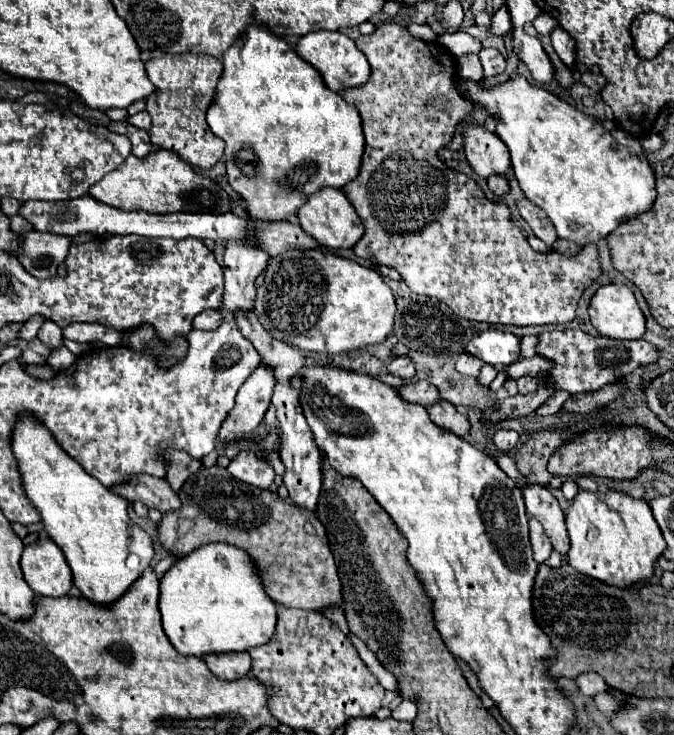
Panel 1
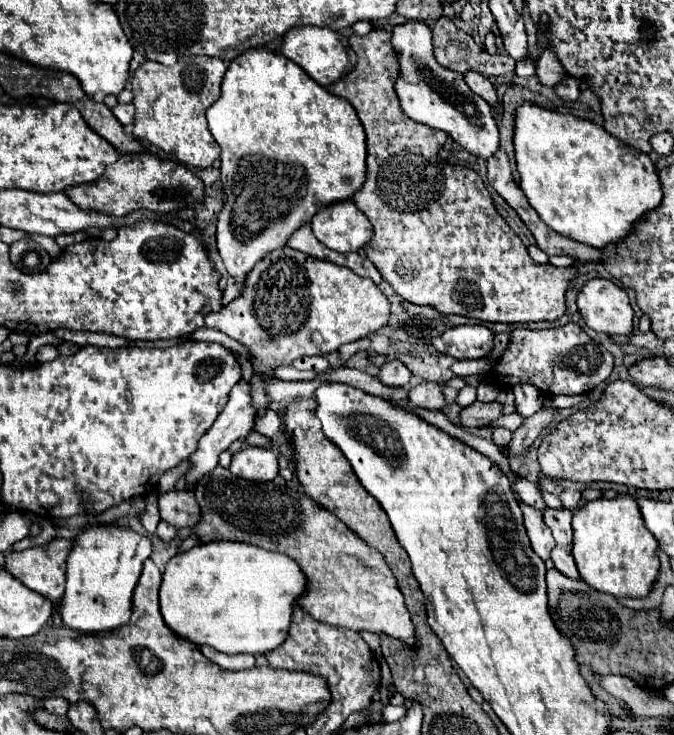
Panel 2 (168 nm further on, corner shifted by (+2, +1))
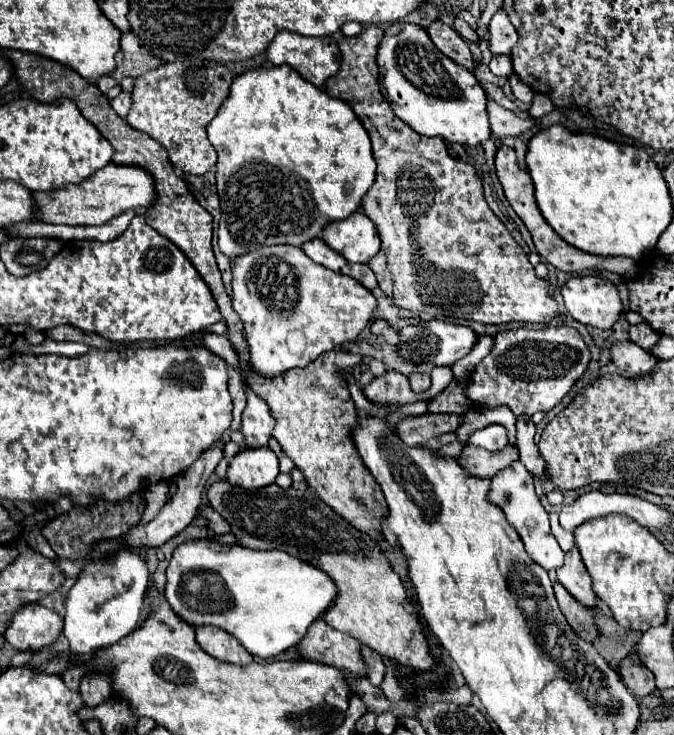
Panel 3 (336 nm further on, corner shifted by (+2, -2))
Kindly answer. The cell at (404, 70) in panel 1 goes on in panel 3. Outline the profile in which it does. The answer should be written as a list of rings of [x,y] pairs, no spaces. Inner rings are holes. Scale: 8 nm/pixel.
[[[364,26],[358,36],[342,38],[338,42],[342,54],[340,70],[326,82],[326,92],[350,104],[350,108],[362,120],[366,132],[370,134],[374,158],[378,162],[378,176],[362,202],[362,212],[376,224],[382,238],[378,256],[368,264],[372,272],[376,272],[378,286],[394,300],[396,306],[412,312],[476,320],[482,324],[548,324],[556,316],[558,308],[558,304],[548,296],[548,282],[534,276],[534,266],[528,262],[524,250],[484,202],[482,180],[478,178],[474,166],[454,162],[442,138],[426,138],[412,132],[408,124],[396,118],[390,104],[380,94],[376,48],[382,34],[384,30],[380,26]]]

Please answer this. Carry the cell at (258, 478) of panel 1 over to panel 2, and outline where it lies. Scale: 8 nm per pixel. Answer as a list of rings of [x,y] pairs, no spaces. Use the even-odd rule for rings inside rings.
[[[246,447],[232,455],[230,471],[248,481],[272,481],[278,475],[278,457],[270,449]]]

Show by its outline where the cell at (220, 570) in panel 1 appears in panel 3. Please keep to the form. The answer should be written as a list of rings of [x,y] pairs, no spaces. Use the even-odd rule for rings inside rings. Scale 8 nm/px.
[[[190,540],[174,550],[166,570],[166,600],[172,610],[192,626],[218,626],[236,636],[242,646],[260,658],[272,658],[294,648],[308,632],[310,624],[320,620],[338,598],[336,582],[320,568],[294,558],[282,550],[252,550],[244,546],[226,546],[214,540]]]

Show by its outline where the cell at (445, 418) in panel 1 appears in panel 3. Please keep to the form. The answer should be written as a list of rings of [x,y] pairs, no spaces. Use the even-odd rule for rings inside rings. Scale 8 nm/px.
[[[410,374],[408,376],[410,386],[414,392],[424,392],[430,386],[430,376],[428,374]]]

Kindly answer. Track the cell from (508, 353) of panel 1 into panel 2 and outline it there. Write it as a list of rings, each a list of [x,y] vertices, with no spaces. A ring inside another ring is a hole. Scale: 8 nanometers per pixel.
[[[460,325],[448,329],[448,333],[436,337],[432,347],[438,353],[452,355],[456,359],[482,359],[488,357],[494,345],[494,333],[484,325]]]

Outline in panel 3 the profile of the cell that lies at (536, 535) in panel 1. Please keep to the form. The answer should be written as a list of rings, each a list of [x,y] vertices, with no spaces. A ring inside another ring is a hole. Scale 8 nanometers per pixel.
[[[520,460],[512,462],[510,466],[506,466],[500,472],[496,472],[496,476],[492,478],[490,492],[488,492],[488,500],[492,504],[496,504],[504,512],[506,520],[510,522],[510,526],[514,526],[516,532],[520,534],[528,556],[536,564],[540,564],[546,572],[556,570],[556,568],[560,568],[564,564],[564,552],[562,552],[562,548],[558,546],[556,538],[550,532],[548,512],[542,508],[542,504],[540,504],[540,500],[538,500],[538,496],[534,492],[534,478],[526,470],[526,466],[520,464]]]

